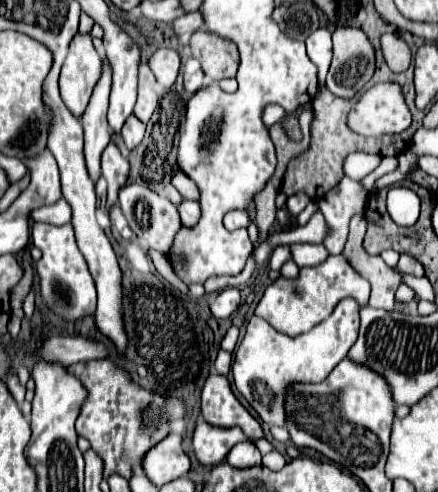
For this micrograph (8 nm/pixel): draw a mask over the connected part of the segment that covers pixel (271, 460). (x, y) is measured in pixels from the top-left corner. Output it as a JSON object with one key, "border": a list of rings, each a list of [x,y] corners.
{"border":[[[272,451],[268,455],[262,455],[262,465],[272,469],[272,471],[280,471],[284,467],[284,463],[286,463],[286,459],[280,451]]]}

